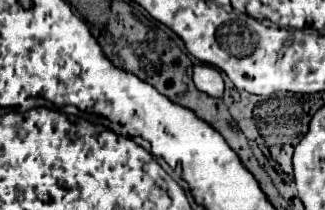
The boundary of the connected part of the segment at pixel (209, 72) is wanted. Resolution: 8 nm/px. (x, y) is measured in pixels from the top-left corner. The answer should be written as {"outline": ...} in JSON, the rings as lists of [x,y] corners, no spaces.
{"outline":[[[194,66],[194,84],[200,92],[212,96],[212,98],[222,98],[224,94],[224,80],[220,72],[212,66]]]}

